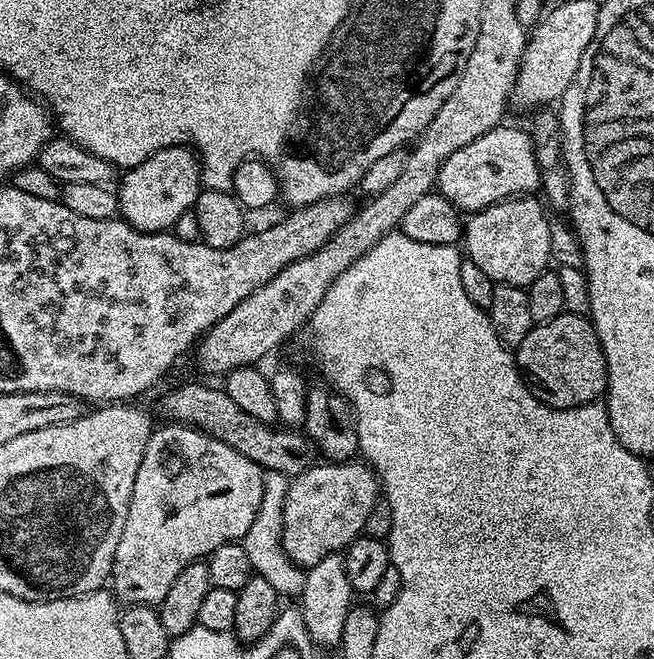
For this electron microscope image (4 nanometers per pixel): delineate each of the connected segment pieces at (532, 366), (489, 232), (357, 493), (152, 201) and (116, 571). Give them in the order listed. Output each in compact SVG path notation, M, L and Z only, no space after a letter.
M564 311L558 318L550 318L550 322L533 324L530 334L522 338L522 342L514 349L516 367L524 378L528 389L540 400L540 403L551 408L577 408L583 404L595 404L605 395L608 387L608 371L606 358L602 350L602 342L598 342L598 334L594 330L588 316L579 316Z
M535 195L514 196L511 200L503 200L483 208L481 212L471 213L464 225L462 248L467 259L472 260L490 278L492 283L509 284L527 289L534 278L541 276L549 267L548 259L552 256L552 228L548 225L548 216L544 213L545 205Z
M319 463L289 479L278 533L279 547L303 570L313 568L330 554L343 553L363 533L370 510L382 496L380 481L367 463Z
M175 144L148 156L146 162L127 169L118 180L118 212L140 232L166 232L175 229L178 217L192 211L202 190L200 162L191 147Z
M171 422L157 427L146 446L142 466L138 466L138 478L134 478L134 494L130 498L130 510L126 514L126 526L118 542L116 557L112 563L111 587L117 601L125 605L147 604L158 606L174 578L182 574L186 565L203 561L223 544L243 541L254 526L258 506L262 506L262 482L264 469L250 458L242 458L238 450L230 450L226 442L206 435L197 428Z

